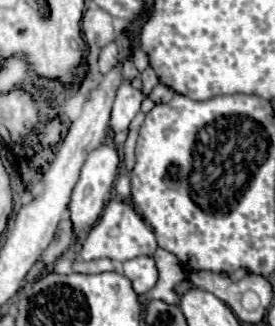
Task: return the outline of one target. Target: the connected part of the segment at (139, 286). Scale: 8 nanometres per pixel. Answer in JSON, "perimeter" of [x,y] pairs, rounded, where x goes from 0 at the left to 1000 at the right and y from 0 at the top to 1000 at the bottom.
{"perimeter":[[[505,785],[505,791],[462,798],[447,810],[447,840],[476,859],[484,890],[498,902],[535,902],[564,877],[578,834],[571,834],[571,816],[564,816],[556,791]]]}

